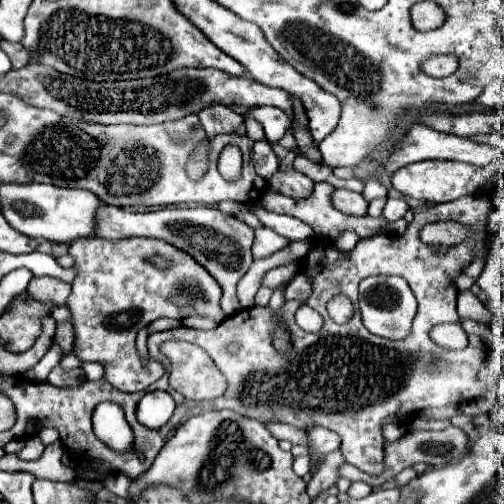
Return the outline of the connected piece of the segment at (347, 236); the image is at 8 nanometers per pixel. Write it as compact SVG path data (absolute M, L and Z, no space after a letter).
M346 231L339 236L339 238L336 241L336 246L340 250L349 251L352 248L354 248L357 242L358 236L356 235L356 233L353 231Z

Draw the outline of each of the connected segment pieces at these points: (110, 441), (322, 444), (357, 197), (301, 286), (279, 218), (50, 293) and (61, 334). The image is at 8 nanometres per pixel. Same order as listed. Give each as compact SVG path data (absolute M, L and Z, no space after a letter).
M100 402L92 414L94 434L116 452L124 452L132 446L132 428L124 420L124 410L114 402Z
M310 426L306 428L306 436L308 436L308 450L310 450L310 458L312 458L312 466L320 466L324 454L330 454L334 450L340 448L340 440L338 434L320 428L320 426Z
M334 188L332 204L336 210L340 210L344 214L354 214L354 216L364 216L366 208L368 208L368 202L364 200L362 194L356 194L346 188Z
M298 272L294 276L294 280L286 284L284 300L296 300L296 298L298 300L306 300L308 296L310 296L310 282L308 282L308 278L302 272Z
M250 206L250 210L258 216L258 220L264 226L270 226L276 234L280 232L286 238L292 238L292 240L306 240L306 238L314 236L310 226L306 226L302 220L296 220L296 218L290 218L290 216L282 216L282 214L274 214L274 212L268 212L264 208L256 208L256 206Z
M32 278L27 292L31 298L40 302L51 301L56 306L65 306L71 293L71 285L56 278Z
M58 324L56 326L56 340L64 348L64 352L72 352L72 342L74 342L74 332L72 324Z

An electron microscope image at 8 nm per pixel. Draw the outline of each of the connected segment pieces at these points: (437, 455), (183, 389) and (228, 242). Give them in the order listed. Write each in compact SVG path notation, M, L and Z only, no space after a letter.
M450 426L450 428L440 430L440 432L434 432L434 430L410 430L402 438L398 438L396 442L386 442L384 444L386 458L384 458L384 472L380 476L374 478L370 474L364 474L364 472L356 470L356 466L350 466L346 462L340 466L340 476L342 478L348 478L350 482L362 480L362 482L370 484L372 488L378 488L384 482L392 480L396 474L400 474L404 468L414 466L418 462L424 462L428 466L444 466L444 464L450 464L450 462L460 460L464 456L464 452L466 452L466 442L468 442L468 436L460 428L456 428L456 426Z
M166 342L162 352L170 358L170 386L188 400L214 400L226 392L226 378L210 356L190 342Z
M102 204L96 214L96 236L102 238L128 238L128 236L152 236L170 242L198 260L222 286L220 308L226 316L240 310L236 298L236 284L248 272L252 264L252 240L254 230L230 214L220 212L214 206L166 206L154 212L128 212L124 208Z

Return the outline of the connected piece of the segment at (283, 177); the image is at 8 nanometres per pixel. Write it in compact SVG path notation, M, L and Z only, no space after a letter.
M290 168L290 170L278 170L276 174L272 174L272 178L268 178L268 188L272 192L280 192L292 198L306 198L312 192L314 182L308 176L300 174L298 170Z

